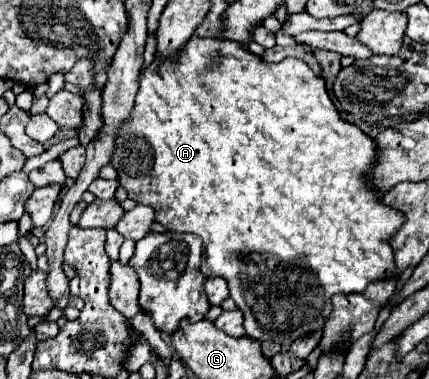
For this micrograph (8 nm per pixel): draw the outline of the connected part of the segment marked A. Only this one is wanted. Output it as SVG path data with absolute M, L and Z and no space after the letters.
M192 35L190 41L176 53L176 59L154 57L150 67L142 69L140 77L140 89L132 115L124 125L118 127L120 131L116 133L110 165L118 171L118 183L128 191L128 199L150 205L156 211L154 221L164 225L168 231L190 231L202 239L204 249L200 269L206 277L226 279L230 297L236 301L238 309L244 311L244 329L248 337L256 341L284 341L296 333L298 337L304 337L308 331L324 327L324 319L328 319L332 311L332 295L358 293L364 291L368 283L394 275L394 255L388 239L396 233L396 227L404 223L404 215L400 215L400 211L392 211L392 207L384 207L380 197L362 181L364 173L376 159L376 143L356 125L340 119L340 113L336 111L324 87L324 79L316 75L302 59L288 57L270 65L236 41Z

